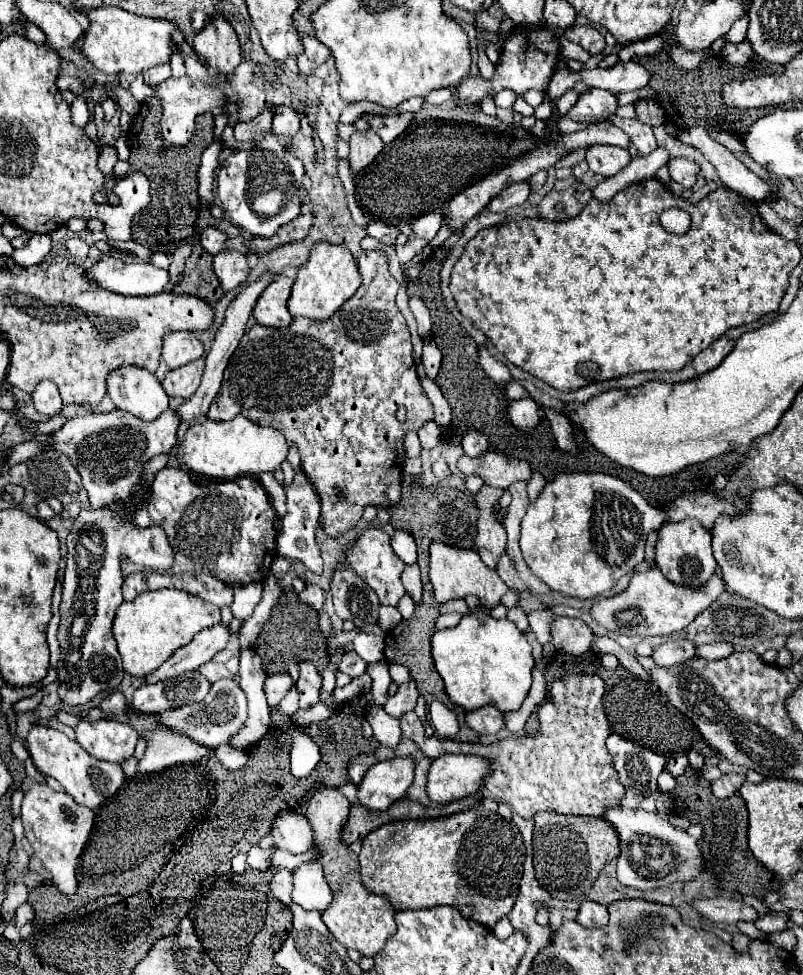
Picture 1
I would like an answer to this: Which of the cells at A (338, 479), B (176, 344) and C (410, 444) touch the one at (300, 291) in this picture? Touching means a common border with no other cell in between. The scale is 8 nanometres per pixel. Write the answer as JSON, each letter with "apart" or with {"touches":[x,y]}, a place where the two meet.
{"A":{"touches":[341,304]},"B":"apart","C":"apart"}

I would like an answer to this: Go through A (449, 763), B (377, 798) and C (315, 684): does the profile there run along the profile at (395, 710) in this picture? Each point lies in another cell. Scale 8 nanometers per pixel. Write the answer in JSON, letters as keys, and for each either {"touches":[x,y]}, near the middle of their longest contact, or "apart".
{"A":"apart","B":"apart","C":"apart"}

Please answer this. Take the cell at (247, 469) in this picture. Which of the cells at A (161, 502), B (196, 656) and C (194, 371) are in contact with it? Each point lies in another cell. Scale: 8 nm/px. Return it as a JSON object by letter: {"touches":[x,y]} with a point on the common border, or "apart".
{"A":{"touches":[234,478]},"B":"apart","C":"apart"}

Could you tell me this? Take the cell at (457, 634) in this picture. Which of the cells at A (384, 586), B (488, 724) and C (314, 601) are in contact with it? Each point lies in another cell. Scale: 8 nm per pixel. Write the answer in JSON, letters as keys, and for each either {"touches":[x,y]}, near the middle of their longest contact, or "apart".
{"A":"apart","B":{"touches":[486,705]},"C":"apart"}

